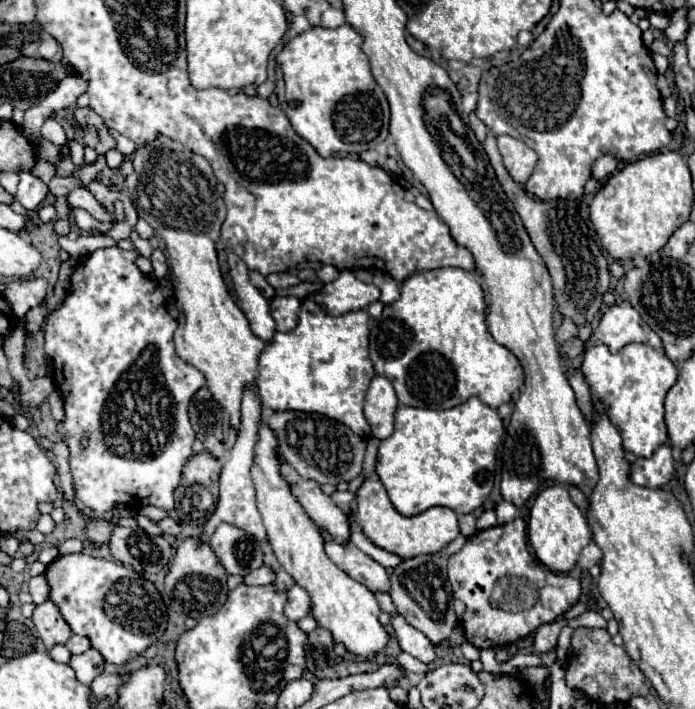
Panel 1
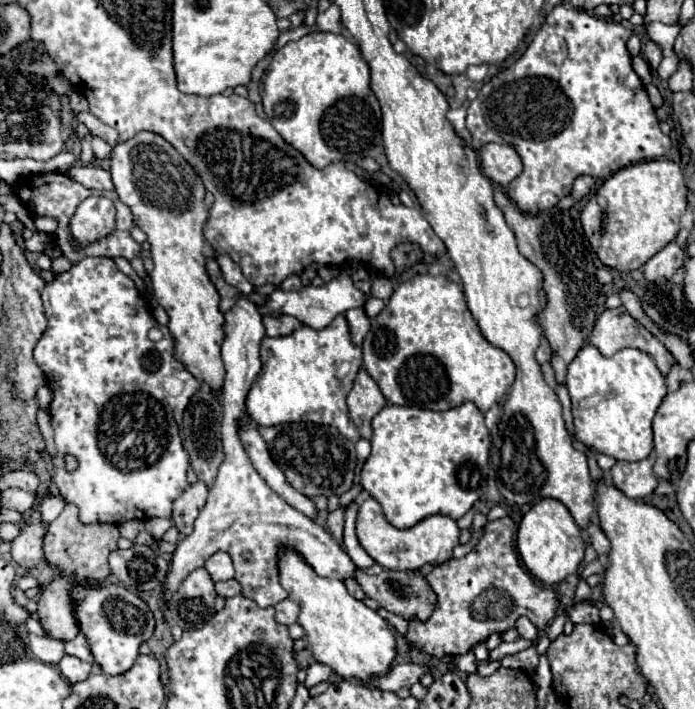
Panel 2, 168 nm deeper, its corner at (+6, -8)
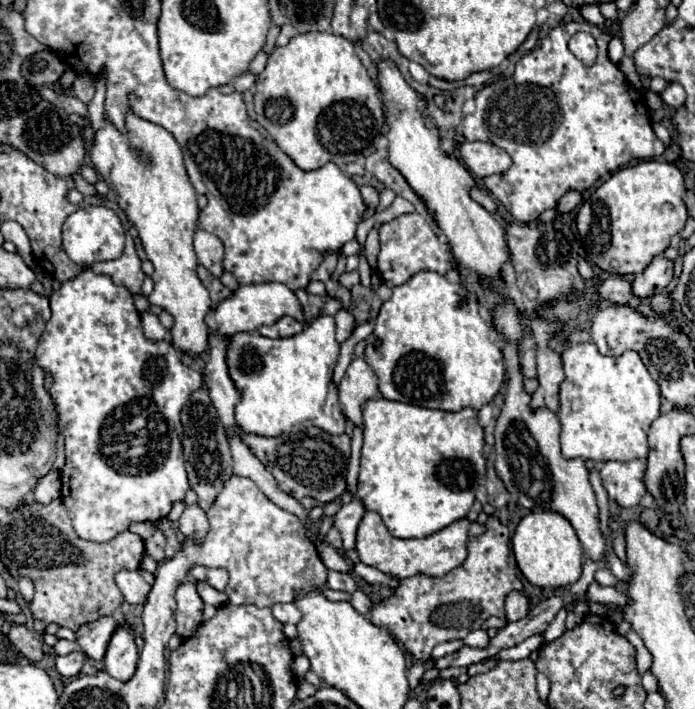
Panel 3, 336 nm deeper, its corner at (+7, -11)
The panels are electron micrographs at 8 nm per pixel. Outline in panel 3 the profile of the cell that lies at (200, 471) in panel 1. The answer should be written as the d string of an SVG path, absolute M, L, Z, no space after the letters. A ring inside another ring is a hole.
M198 504L186 506L184 514L178 520L178 528L184 536L192 536L196 540L202 540L210 528L208 520L206 520L206 512Z

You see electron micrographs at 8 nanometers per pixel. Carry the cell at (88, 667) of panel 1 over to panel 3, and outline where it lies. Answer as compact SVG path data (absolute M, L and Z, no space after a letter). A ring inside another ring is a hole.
M70 652L66 656L58 656L56 658L56 670L64 676L64 678L74 678L80 674L82 664L84 664L84 654L82 652Z

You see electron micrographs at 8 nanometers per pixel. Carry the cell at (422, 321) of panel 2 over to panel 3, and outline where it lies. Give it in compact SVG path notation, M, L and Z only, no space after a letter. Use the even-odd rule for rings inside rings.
M422 270L406 284L396 286L392 296L382 304L374 332L366 340L366 362L380 378L378 388L386 400L404 404L456 412L462 408L480 410L490 404L504 382L504 356L492 340L492 328L478 314L478 300L460 284L448 282L444 276Z

